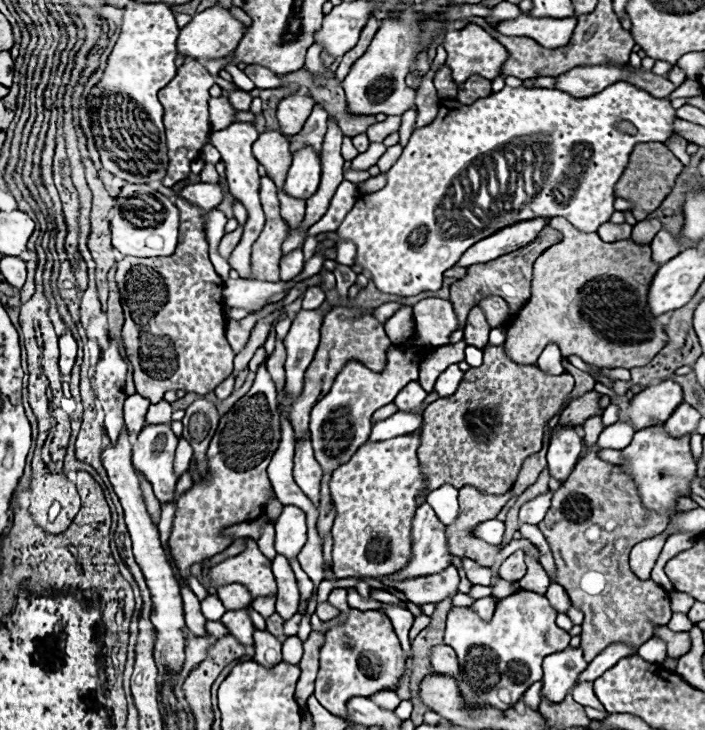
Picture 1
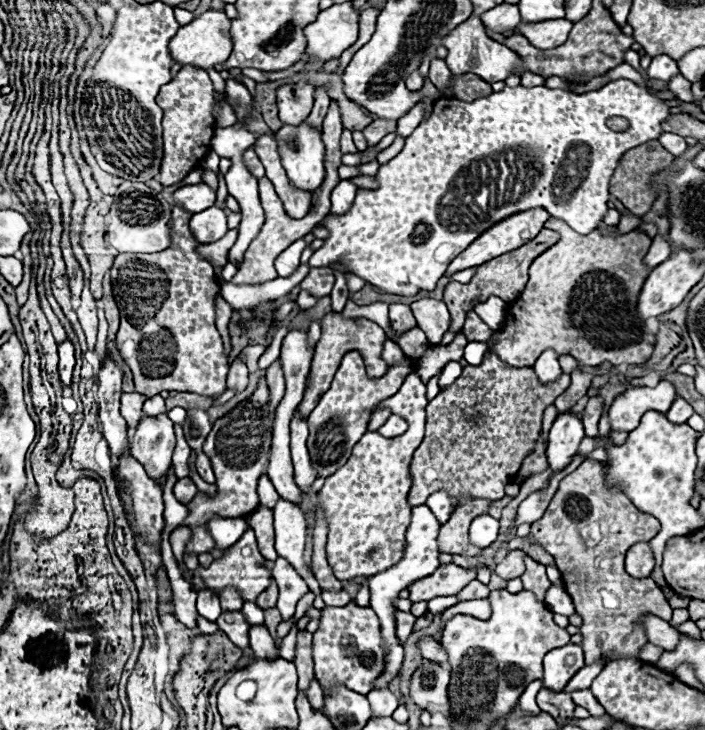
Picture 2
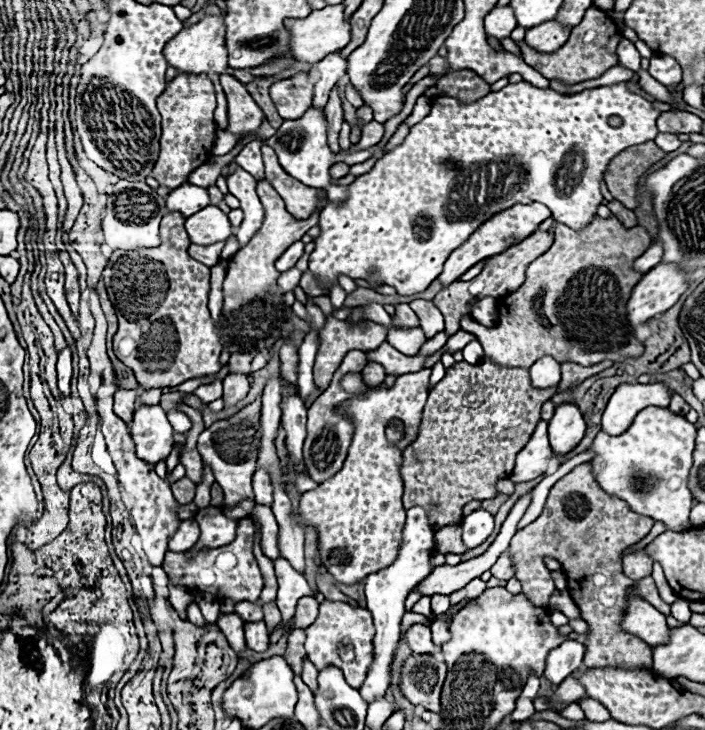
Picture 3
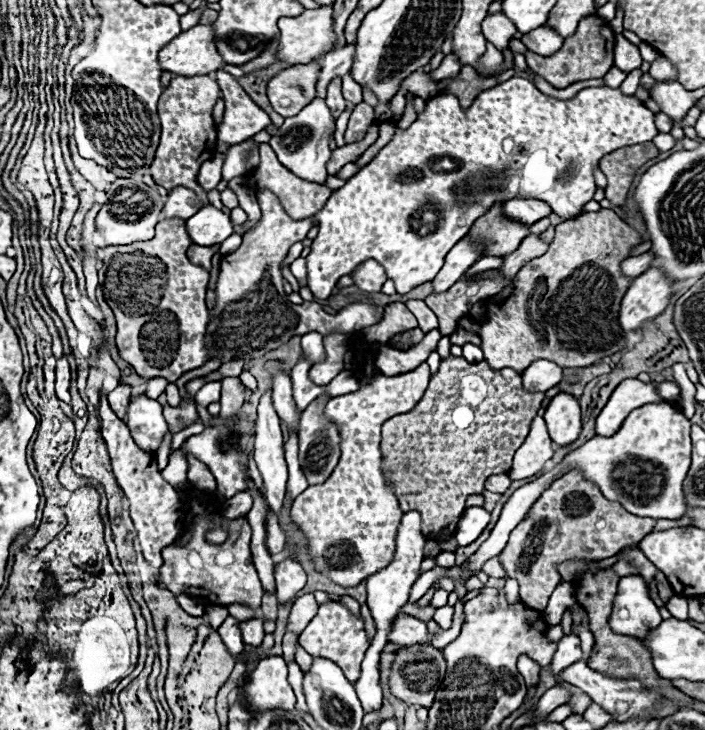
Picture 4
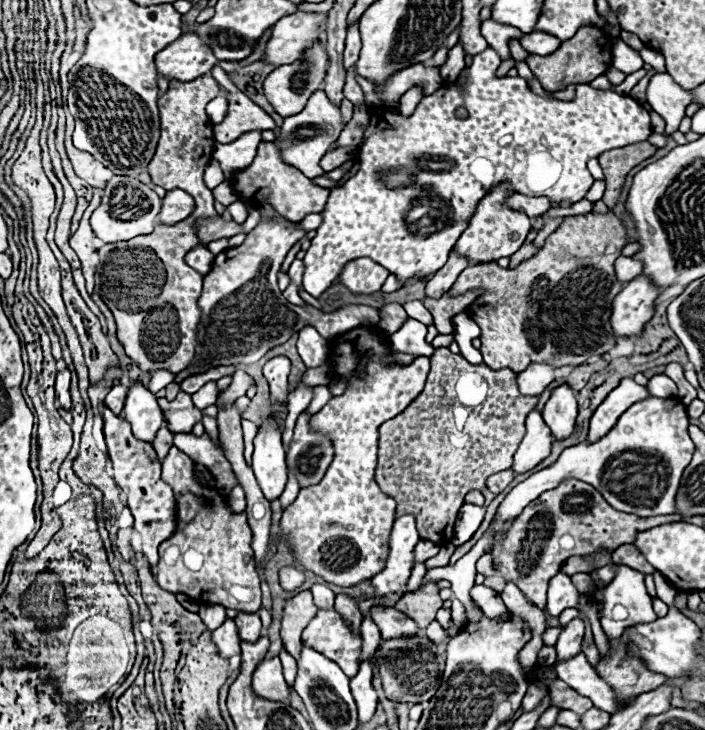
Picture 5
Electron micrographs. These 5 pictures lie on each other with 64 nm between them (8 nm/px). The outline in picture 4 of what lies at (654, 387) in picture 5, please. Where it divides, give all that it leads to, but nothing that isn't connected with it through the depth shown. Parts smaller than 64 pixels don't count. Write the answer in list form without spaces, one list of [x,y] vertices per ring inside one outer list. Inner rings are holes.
[[[659,382],[658,384],[658,392],[664,400],[669,400],[674,396],[680,395],[680,388],[673,382]]]

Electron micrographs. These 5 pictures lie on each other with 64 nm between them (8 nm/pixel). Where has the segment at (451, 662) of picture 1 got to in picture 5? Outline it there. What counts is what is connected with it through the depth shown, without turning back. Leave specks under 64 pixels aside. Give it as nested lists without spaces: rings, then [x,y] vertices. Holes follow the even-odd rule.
[[[370,608],[370,616],[378,624],[382,638],[392,640],[402,636],[418,636],[418,632],[422,632],[418,624],[414,624],[414,620],[402,616],[402,612],[398,612],[396,608],[388,608],[388,610]]]

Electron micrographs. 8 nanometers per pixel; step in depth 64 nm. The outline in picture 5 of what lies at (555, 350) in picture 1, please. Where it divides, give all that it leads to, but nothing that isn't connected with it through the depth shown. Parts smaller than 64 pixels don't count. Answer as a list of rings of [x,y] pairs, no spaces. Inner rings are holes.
[[[530,364],[518,374],[518,388],[526,396],[542,394],[550,382],[554,382],[554,366],[550,364]]]

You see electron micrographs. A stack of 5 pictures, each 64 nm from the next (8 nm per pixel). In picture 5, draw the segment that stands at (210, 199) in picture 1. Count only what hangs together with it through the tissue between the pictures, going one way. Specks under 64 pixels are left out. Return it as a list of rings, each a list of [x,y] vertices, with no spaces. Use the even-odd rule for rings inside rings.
[[[174,188],[174,190],[166,192],[166,196],[164,196],[162,210],[158,214],[158,222],[176,224],[180,220],[186,220],[186,216],[190,216],[192,212],[194,212],[194,198],[188,192]]]

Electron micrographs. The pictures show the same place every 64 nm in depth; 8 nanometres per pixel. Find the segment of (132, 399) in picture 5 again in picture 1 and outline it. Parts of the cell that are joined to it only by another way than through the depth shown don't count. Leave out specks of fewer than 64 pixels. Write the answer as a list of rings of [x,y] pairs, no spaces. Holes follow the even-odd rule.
[[[146,424],[144,430],[138,434],[134,446],[132,446],[132,464],[144,476],[144,480],[150,482],[150,486],[152,486],[160,504],[168,504],[168,502],[174,504],[178,500],[178,494],[176,494],[178,476],[174,474],[174,468],[172,468],[176,444],[178,444],[178,438],[170,430],[170,426],[166,426],[166,424],[160,424],[160,426]]]

